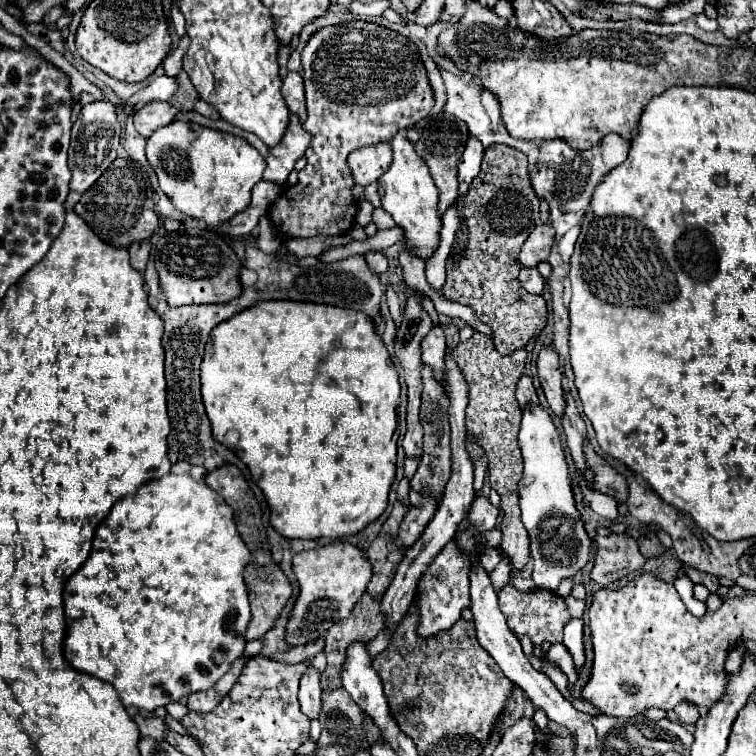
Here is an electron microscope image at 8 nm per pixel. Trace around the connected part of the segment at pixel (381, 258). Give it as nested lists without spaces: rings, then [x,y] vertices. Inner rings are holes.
[[[368,252],[366,254],[366,264],[374,274],[382,274],[388,270],[388,258],[382,252]]]

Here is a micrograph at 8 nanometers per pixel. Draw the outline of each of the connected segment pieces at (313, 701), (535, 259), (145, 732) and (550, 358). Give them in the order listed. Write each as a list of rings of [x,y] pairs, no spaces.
[[[308,668],[306,674],[300,680],[300,692],[298,692],[298,700],[302,706],[302,712],[308,718],[318,718],[320,714],[320,696],[322,696],[322,688],[320,688],[320,672],[316,668]]]
[[[550,224],[536,226],[528,236],[528,240],[524,242],[518,262],[522,266],[536,266],[538,262],[544,262],[550,254],[552,244],[554,244],[554,228]]]
[[[136,716],[134,720],[136,720],[142,736],[150,736],[150,738],[156,738],[156,740],[164,738],[166,724],[164,724],[162,718],[152,718],[152,716],[150,718],[142,718],[142,716]]]
[[[542,350],[538,354],[538,378],[540,378],[540,384],[542,384],[542,390],[544,390],[544,396],[548,400],[548,406],[550,410],[556,414],[556,416],[562,416],[564,414],[564,408],[566,408],[566,400],[564,400],[564,386],[562,386],[562,366],[560,366],[560,358],[554,350]]]

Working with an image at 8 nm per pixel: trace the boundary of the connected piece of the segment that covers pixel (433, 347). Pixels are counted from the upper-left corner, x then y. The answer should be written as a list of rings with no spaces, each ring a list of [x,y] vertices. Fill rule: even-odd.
[[[436,324],[432,330],[422,338],[422,362],[434,368],[436,380],[442,384],[444,378],[444,354],[446,354],[446,338],[442,328]]]

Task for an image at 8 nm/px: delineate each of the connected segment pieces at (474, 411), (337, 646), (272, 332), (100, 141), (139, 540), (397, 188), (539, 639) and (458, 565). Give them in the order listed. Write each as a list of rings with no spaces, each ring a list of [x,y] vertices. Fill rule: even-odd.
[[[474,332],[474,336],[466,342],[460,342],[452,350],[452,358],[462,368],[466,382],[470,386],[470,402],[466,408],[466,428],[476,436],[476,442],[482,446],[488,456],[488,480],[492,488],[500,494],[500,510],[504,512],[504,520],[500,524],[502,544],[500,550],[508,556],[512,570],[522,570],[530,560],[528,550],[528,534],[520,520],[518,508],[518,480],[522,478],[522,456],[518,446],[518,428],[522,410],[514,398],[516,382],[522,376],[522,368],[526,364],[526,350],[520,348],[508,356],[496,352],[492,340],[486,334]]]
[[[368,594],[354,606],[350,618],[334,624],[326,632],[326,658],[328,666],[322,672],[322,688],[336,690],[342,686],[342,666],[346,662],[346,648],[354,642],[370,642],[384,628],[384,616],[380,612],[380,600],[372,600]]]
[[[268,300],[258,302],[252,308],[238,312],[234,318],[216,326],[206,342],[206,352],[202,360],[202,402],[206,414],[212,422],[212,436],[226,444],[226,432],[236,430],[240,440],[232,446],[238,452],[238,458],[248,466],[252,480],[262,490],[270,506],[270,524],[284,538],[344,538],[362,532],[370,522],[374,522],[386,508],[388,490],[396,472],[397,443],[397,408],[400,404],[400,384],[398,372],[392,364],[392,358],[376,334],[374,324],[362,312],[344,310],[326,304],[306,304],[292,300]]]
[[[110,100],[86,104],[80,112],[80,118],[74,122],[72,142],[70,142],[70,150],[68,150],[68,166],[72,168],[70,190],[84,192],[116,160],[118,146],[120,146],[120,140],[124,136],[124,130],[118,122],[118,116],[116,116],[116,106],[118,104],[114,104]]]
[[[166,474],[158,480],[150,480],[138,486],[132,496],[126,496],[114,504],[112,512],[104,518],[104,522],[96,530],[90,558],[70,576],[70,580],[64,586],[64,592],[62,592],[64,614],[66,614],[64,654],[70,660],[70,666],[90,676],[96,676],[104,682],[110,682],[116,688],[124,706],[136,706],[144,710],[156,710],[170,702],[178,702],[180,698],[192,692],[212,688],[230,670],[230,664],[242,656],[244,646],[246,646],[244,630],[250,622],[250,602],[248,602],[248,592],[246,592],[242,572],[244,572],[244,566],[248,564],[248,558],[250,558],[250,552],[236,530],[232,508],[222,500],[218,492],[210,490],[204,482],[196,482],[188,474],[180,474],[180,476]]]
[[[396,134],[390,140],[390,146],[394,150],[394,160],[388,172],[382,174],[378,180],[382,208],[394,218],[396,226],[404,230],[406,250],[426,262],[438,250],[440,244],[442,220],[438,214],[438,190],[434,186],[426,162],[416,154],[414,144],[410,140],[406,140],[402,134]]]
[[[508,584],[504,590],[500,590],[498,594],[500,600],[500,610],[508,620],[508,626],[514,630],[516,636],[528,634],[532,638],[534,644],[542,644],[542,642],[562,642],[562,630],[566,626],[566,622],[570,622],[570,614],[566,608],[566,602],[550,592],[550,590],[536,590],[536,592],[520,592],[516,590],[512,584]]]
[[[456,540],[448,542],[444,550],[430,562],[426,572],[422,574],[418,588],[416,588],[416,598],[414,604],[418,606],[420,612],[420,624],[418,624],[418,636],[430,638],[442,630],[448,630],[462,618],[462,610],[470,608],[470,558],[458,550]]]

